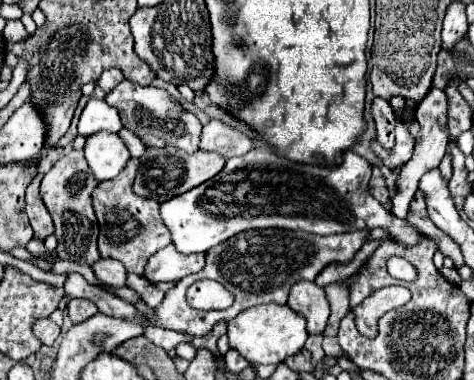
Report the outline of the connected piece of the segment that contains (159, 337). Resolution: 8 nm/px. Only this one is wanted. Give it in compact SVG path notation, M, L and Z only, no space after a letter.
M148 327L144 337L148 337L152 343L156 343L158 347L162 347L166 351L176 349L176 345L180 345L180 343L192 343L190 335L176 333L176 331L160 331L160 327Z

